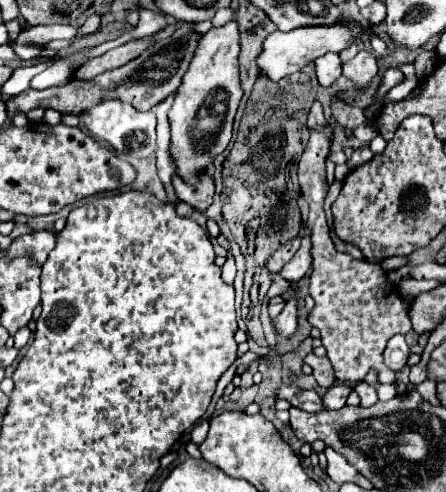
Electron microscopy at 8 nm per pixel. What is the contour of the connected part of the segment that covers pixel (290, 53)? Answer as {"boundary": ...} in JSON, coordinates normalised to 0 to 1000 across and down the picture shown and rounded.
{"boundary":[[[765,45],[751,53],[688,53],[688,57],[666,57],[652,65],[630,65],[617,61],[612,69],[603,69],[590,85],[590,106],[581,110],[576,134],[585,142],[585,150],[594,150],[608,167],[626,167],[630,159],[670,146],[679,134],[688,134],[693,126],[702,126],[706,118],[733,110],[733,106],[765,106],[769,98],[778,98],[787,89],[787,81],[805,85],[805,73],[823,65],[836,69],[832,57],[809,61],[809,53],[800,45]]]}

